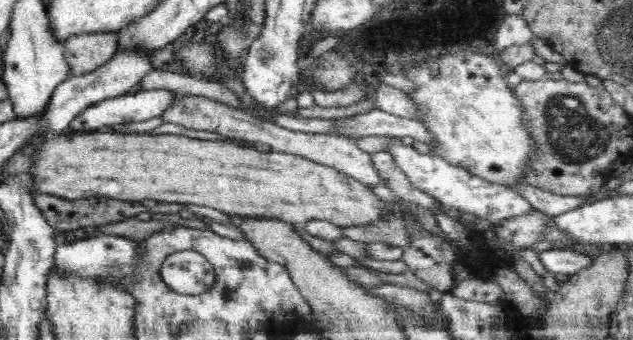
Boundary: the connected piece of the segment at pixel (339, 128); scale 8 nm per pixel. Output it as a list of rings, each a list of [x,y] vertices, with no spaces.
[[[375,108],[374,110],[367,110],[367,112],[361,112],[361,114],[355,114],[355,116],[349,116],[345,118],[337,119],[319,119],[319,118],[303,118],[284,116],[281,114],[267,114],[260,117],[263,120],[271,120],[277,125],[288,128],[289,130],[301,131],[306,133],[318,133],[323,135],[332,134],[332,132],[341,132],[343,137],[351,137],[351,139],[361,139],[369,136],[385,136],[385,137],[411,137],[417,141],[421,141],[430,146],[431,151],[433,148],[437,148],[437,141],[435,141],[435,135],[418,120],[411,120],[409,118],[403,118],[384,112],[383,110]]]

